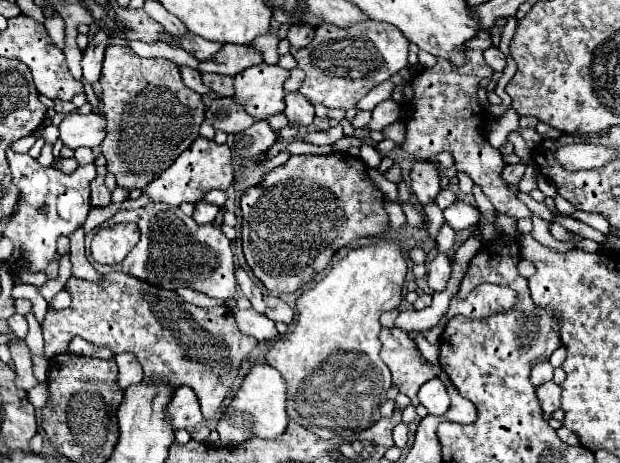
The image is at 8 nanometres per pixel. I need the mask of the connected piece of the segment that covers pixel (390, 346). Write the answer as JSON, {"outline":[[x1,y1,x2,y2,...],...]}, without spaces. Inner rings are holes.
{"outline":[[382,328,380,330,380,358,392,372,392,384,406,396,414,398,420,384,438,378,442,368,422,360,416,350,414,340,408,332,400,328]]}

